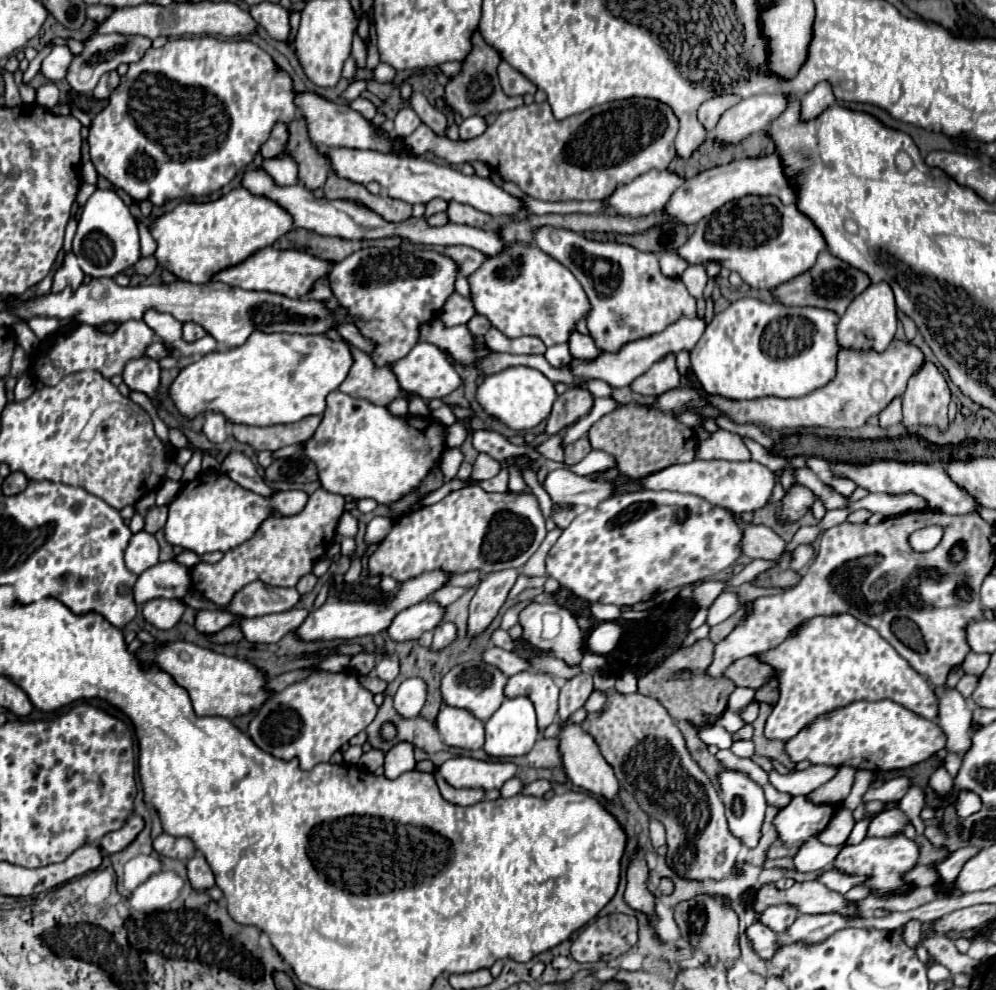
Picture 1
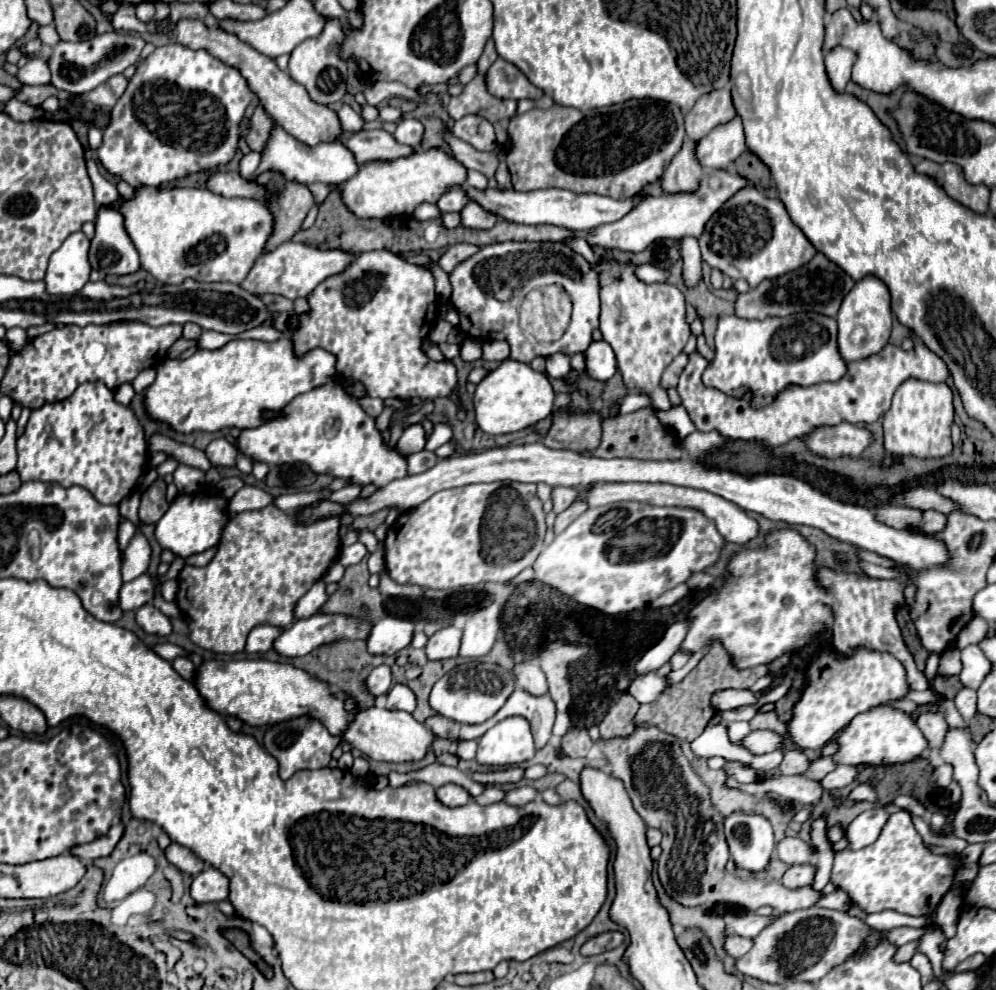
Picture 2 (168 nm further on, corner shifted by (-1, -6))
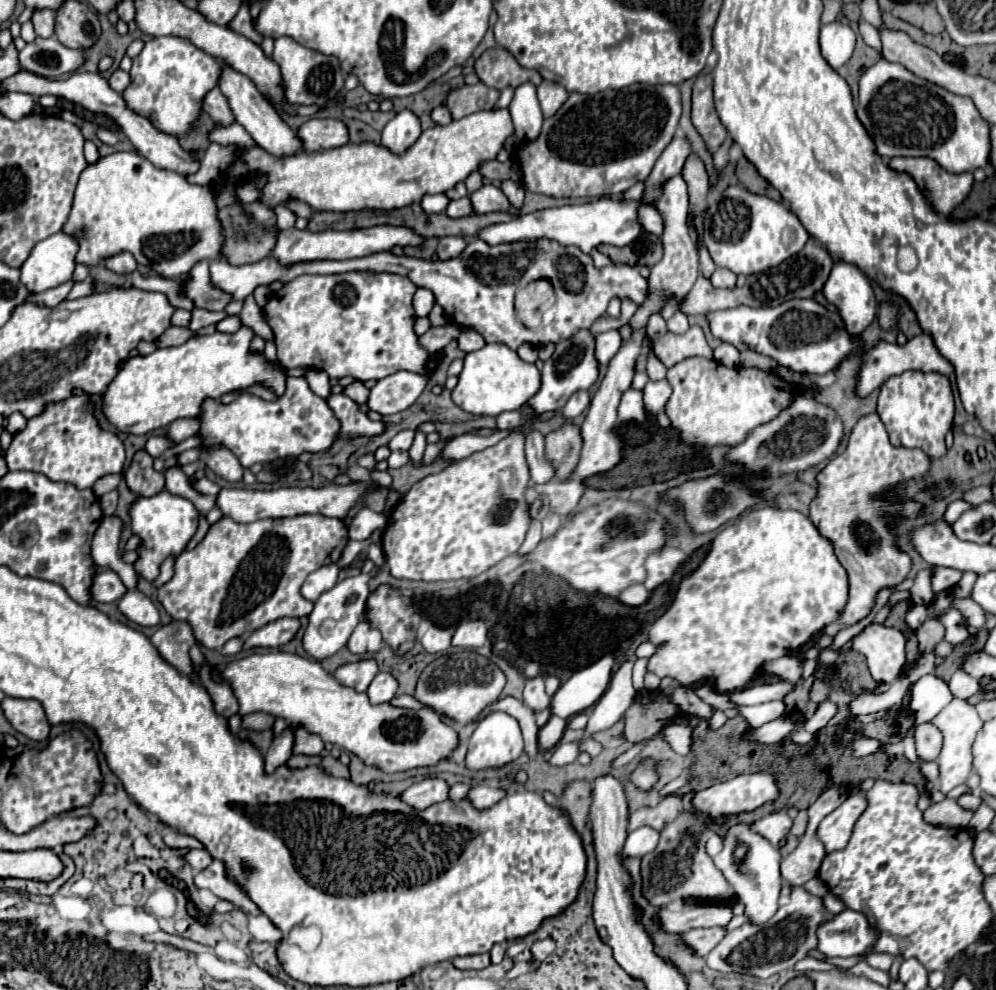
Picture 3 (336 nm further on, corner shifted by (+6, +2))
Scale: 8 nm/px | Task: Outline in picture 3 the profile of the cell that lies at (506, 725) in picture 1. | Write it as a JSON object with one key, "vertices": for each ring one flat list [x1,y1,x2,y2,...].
{"vertices":[[493,711,489,713,473,731,469,743,467,743,469,751,467,751,467,759,465,765,471,771,483,771,483,769,499,769,507,763,511,763,513,759,517,759,523,753,523,737,521,737,521,729,517,719,513,719,511,715,505,715,503,711]]}

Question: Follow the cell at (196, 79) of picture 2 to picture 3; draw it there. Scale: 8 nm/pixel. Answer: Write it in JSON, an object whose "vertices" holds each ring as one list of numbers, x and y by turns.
{"vertices":[[173,35,153,37,133,59,131,85,125,89,123,99,133,111,149,117,155,127,177,137,185,135,189,125,197,119,201,111,201,99,209,89,219,85,219,75,221,65,217,59,187,39]]}

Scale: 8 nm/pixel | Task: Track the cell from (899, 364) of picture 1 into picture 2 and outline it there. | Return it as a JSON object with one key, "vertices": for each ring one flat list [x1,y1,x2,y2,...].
{"vertices":[[886,345,878,355,848,363,846,375,836,383,818,383,812,387,788,387,768,407,752,409,750,393,746,393,742,399,736,399,736,397,728,397,722,391,706,387,700,379,706,365,708,361,698,351,692,351,688,355,688,365,684,367,680,375,680,383,676,387,682,397,682,405,686,407,698,431,716,429,728,439,742,439,742,441,754,439,754,441,762,441,768,447,780,447,796,437,810,435,818,427,830,427,844,421,852,425,872,425,888,411,888,407,892,405,892,395,906,379,940,383,950,375,944,361,924,345,916,345,912,351,904,351,896,345]]}

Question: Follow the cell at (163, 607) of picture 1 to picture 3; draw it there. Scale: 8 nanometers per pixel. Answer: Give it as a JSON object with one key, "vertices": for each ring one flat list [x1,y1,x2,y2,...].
{"vertices":[[127,591,119,603,119,611,133,623,141,627,151,627,159,623,159,611,151,603,149,597,145,597,141,591]]}

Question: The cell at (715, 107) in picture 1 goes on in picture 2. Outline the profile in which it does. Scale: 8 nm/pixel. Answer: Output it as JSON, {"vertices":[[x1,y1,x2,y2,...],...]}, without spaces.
{"vertices":[[728,87,702,95,694,109,686,115,686,135,690,139,702,139,716,125,730,121,736,115,732,93]]}

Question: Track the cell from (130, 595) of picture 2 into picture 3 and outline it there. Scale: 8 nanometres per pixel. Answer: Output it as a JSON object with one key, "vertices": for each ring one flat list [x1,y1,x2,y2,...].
{"vertices":[[105,569,93,577,93,587,89,587,89,591,95,601,113,603,113,601,119,601,127,589,115,571]]}

